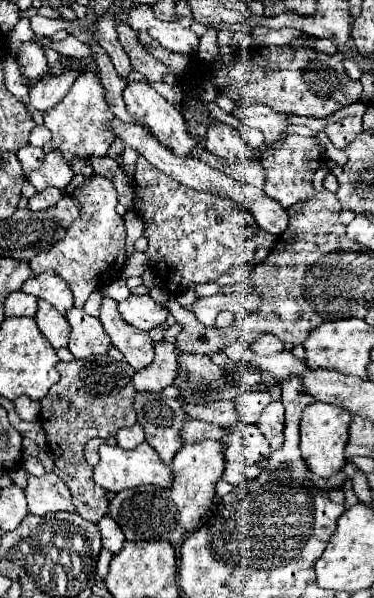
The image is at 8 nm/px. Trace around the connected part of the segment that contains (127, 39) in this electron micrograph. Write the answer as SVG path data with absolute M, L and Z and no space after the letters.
M123 21L117 23L117 39L123 45L125 53L129 55L131 67L135 71L145 75L149 81L163 81L163 75L169 73L169 69L143 49L143 45L139 43L135 31L127 23L123 23Z

